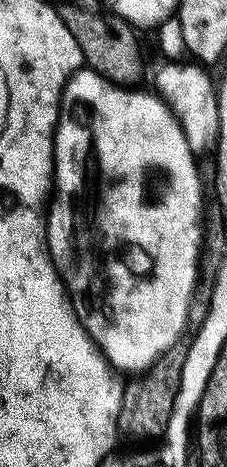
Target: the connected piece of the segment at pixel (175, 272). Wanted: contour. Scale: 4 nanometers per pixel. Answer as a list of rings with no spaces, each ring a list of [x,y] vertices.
[[[88,68],[76,70],[70,78],[68,84],[65,86],[65,91],[61,93],[61,114],[57,117],[57,130],[53,134],[53,182],[51,185],[51,197],[47,202],[47,213],[44,215],[45,222],[45,249],[49,252],[49,259],[53,262],[53,267],[57,269],[57,275],[61,277],[61,285],[64,287],[68,302],[72,310],[81,322],[82,328],[89,334],[89,339],[94,343],[100,351],[102,357],[109,363],[114,371],[126,370],[127,373],[133,374],[129,376],[137,376],[149,369],[157,361],[166,357],[170,353],[169,349],[176,344],[181,338],[181,333],[185,330],[185,325],[190,325],[191,311],[193,309],[193,300],[199,289],[197,283],[197,273],[201,270],[201,174],[197,171],[198,160],[194,152],[187,144],[187,136],[184,135],[183,128],[177,122],[176,116],[169,109],[168,104],[162,101],[156,93],[150,92],[148,94],[145,90],[137,90],[141,88],[130,88],[125,84],[118,84],[107,81],[102,74],[96,74],[95,71]]]

